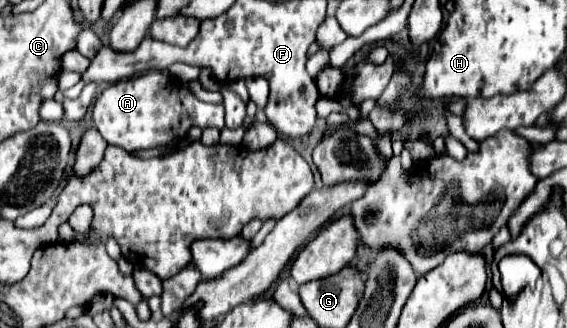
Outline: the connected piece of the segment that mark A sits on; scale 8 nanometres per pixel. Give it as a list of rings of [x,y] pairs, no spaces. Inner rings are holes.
[[[148,72],[106,86],[94,102],[92,122],[108,144],[132,152],[132,150],[148,150],[166,144],[170,140],[184,138],[188,128],[194,124],[200,128],[216,126],[218,130],[222,130],[224,108],[222,104],[206,104],[196,100],[186,92],[186,88],[174,84],[172,78],[166,76],[164,72]]]

